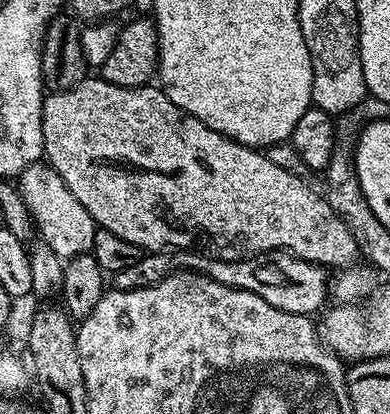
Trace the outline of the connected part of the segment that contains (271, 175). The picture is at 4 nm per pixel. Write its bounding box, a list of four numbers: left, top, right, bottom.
[43,75,359,267]

